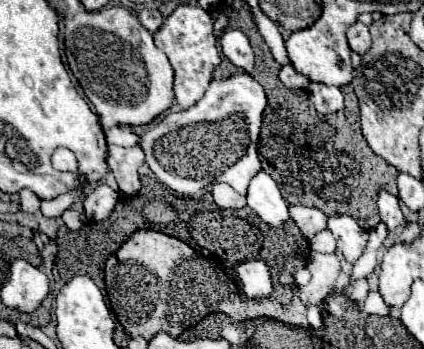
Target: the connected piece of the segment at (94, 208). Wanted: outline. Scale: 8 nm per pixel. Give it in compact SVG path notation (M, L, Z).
M103 182L95 184L91 190L87 190L83 199L87 219L92 222L107 219L117 204L117 198L119 198L119 194L115 190L111 190L107 184L103 184Z

